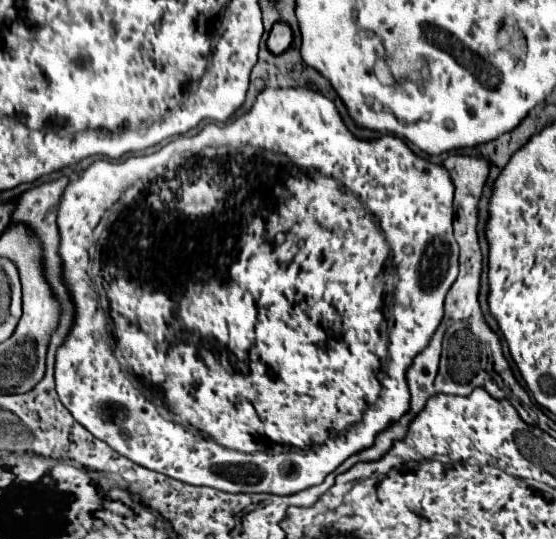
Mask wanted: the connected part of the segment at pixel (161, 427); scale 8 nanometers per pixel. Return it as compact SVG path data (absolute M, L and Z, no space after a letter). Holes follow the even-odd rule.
M265 88L265 90L257 96L253 108L251 108L249 112L245 112L243 116L237 118L233 117L223 124L217 124L211 120L204 120L191 130L191 132L188 131L186 134L180 134L179 137L173 138L170 142L169 139L167 139L145 151L139 152L137 155L131 155L123 161L95 161L87 168L87 172L83 172L75 182L69 182L69 184L67 184L67 188L65 188L65 192L63 192L61 200L59 200L57 228L59 228L59 236L61 236L61 242L59 242L59 258L61 258L61 266L63 266L63 282L67 284L67 292L69 292L71 302L73 302L73 306L75 306L75 318L73 318L71 330L67 332L63 344L57 348L57 366L55 366L57 392L59 392L59 398L61 398L61 402L65 404L65 408L73 414L73 418L75 418L81 426L85 426L95 438L107 442L107 444L109 444L113 450L117 450L121 456L133 460L133 462L139 464L139 466L147 466L149 470L155 470L155 472L159 472L159 474L165 474L165 476L169 476L169 478L175 478L175 480L179 480L179 482L185 482L185 484L191 484L191 486L209 486L209 488L217 488L217 490L231 492L231 494L241 494L241 492L265 492L265 494L289 496L289 494L295 494L295 492L299 492L299 490L309 488L309 486L321 484L326 476L332 473L343 460L347 460L349 456L353 456L353 454L357 454L357 452L361 452L361 450L373 446L375 436L377 436L379 432L387 430L393 422L397 422L403 414L409 412L409 408L411 408L411 406L409 406L411 394L409 394L409 388L407 388L405 370L413 364L413 358L429 346L429 342L431 342L431 338L433 338L433 334L435 334L435 330L437 330L441 318L443 318L443 300L445 300L445 296L447 296L447 292L449 292L449 288L451 288L451 284L455 282L457 272L459 272L459 266L457 266L459 246L457 246L457 242L455 242L455 238L453 238L453 226L451 226L451 224L453 224L453 208L451 208L451 204L453 204L453 184L451 184L451 178L447 176L447 170L445 170L443 166L437 166L437 164L431 164L431 162L419 158L417 154L413 154L413 152L407 148L407 144L405 144L403 140L399 140L399 138L395 138L395 136L383 136L383 138L379 138L379 140L360 140L359 138L356 138L349 132L347 126L343 124L339 112L337 112L337 108L335 108L335 104L333 104L329 98L325 98L323 94L305 90L305 88ZM267 150L281 152L281 154L289 156L295 164L299 164L301 168L307 168L307 174L305 174L305 170L295 168L295 166L285 168L285 158L283 158L281 154L273 154L273 152L267 152ZM353 192L359 192L359 196L363 198L363 202L361 202L359 196L353 194ZM91 194L99 194L99 200L95 200ZM389 254L391 254L391 264L393 264L393 268L395 268L395 272L397 272L397 284L395 284L395 292L393 292L393 298L395 298L395 300L393 300L393 306L391 306L391 318L387 318L387 314L385 314L385 274L383 274L383 270L385 270L385 266L387 266L387 260L389 260ZM389 356L390 365L388 365L387 368ZM163 398L165 398L167 410L169 410L171 416L173 416L171 420L173 420L175 424L171 424L171 420L167 420L167 418L163 418L163 414L159 414L159 410L163 412Z

